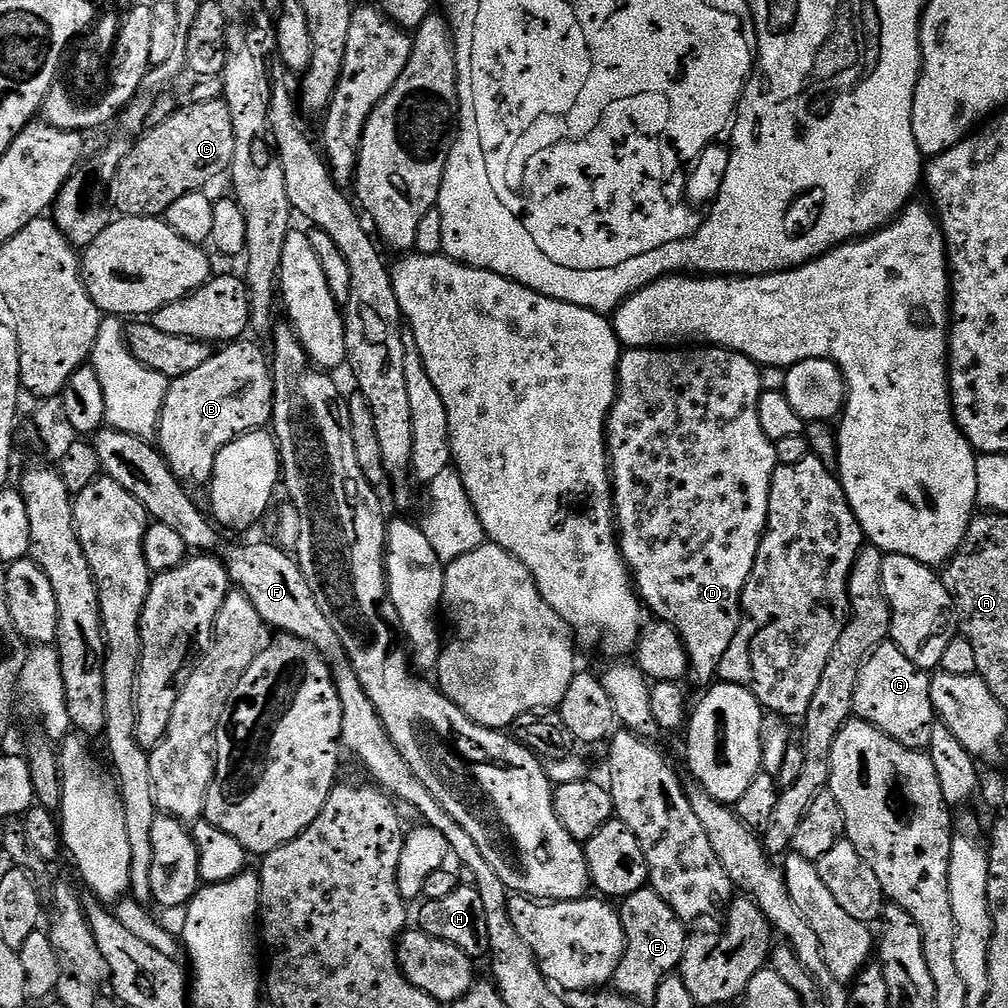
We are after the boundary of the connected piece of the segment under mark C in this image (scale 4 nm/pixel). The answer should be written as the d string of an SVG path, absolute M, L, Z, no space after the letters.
M222 98L215 100L214 102L198 102L193 104L191 102L185 103L186 106L177 107L176 111L171 116L167 116L165 120L153 123L152 129L141 138L140 141L133 143L128 153L125 154L125 158L122 165L122 175L124 177L120 180L120 193L116 196L115 207L119 209L125 216L154 216L157 218L163 217L170 210L170 206L174 206L174 202L178 202L178 198L186 198L186 194L191 192L205 191L209 186L208 183L211 180L216 180L220 175L227 173L232 166L232 159L234 158L234 122L230 122L230 110L228 104Z

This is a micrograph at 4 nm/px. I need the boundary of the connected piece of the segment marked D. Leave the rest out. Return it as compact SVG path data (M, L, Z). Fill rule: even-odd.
M684 346L679 350L672 348L629 348L623 353L620 359L620 383L616 393L616 404L612 407L612 414L608 417L608 450L610 453L610 467L612 470L612 499L616 502L616 526L618 529L618 539L620 541L620 552L624 556L624 561L628 564L628 570L632 574L633 581L636 585L637 593L647 611L652 612L657 621L665 624L671 624L677 632L680 633L682 642L688 651L690 661L690 680L696 684L708 686L717 679L720 671L720 660L730 650L730 642L734 642L734 634L740 628L742 619L742 609L740 606L740 596L744 592L746 582L750 578L750 570L754 570L754 562L758 554L758 546L764 537L764 531L768 529L768 507L770 506L770 486L772 485L772 476L776 473L778 461L776 459L776 445L774 441L766 434L766 430L760 421L760 411L758 402L760 401L761 392L765 391L763 378L761 376L761 365L755 364L749 356L738 354L729 348L713 348L711 346Z

